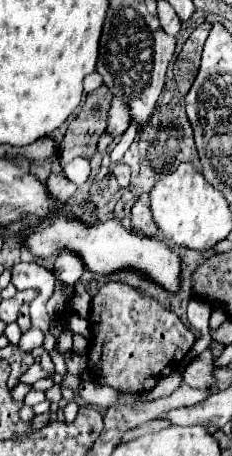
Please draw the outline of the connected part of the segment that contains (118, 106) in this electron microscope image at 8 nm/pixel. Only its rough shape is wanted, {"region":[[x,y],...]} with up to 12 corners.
{"region":[[112,99],[106,133],[114,141],[130,125],[130,113],[124,101]]}

